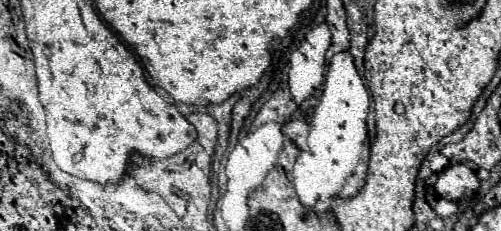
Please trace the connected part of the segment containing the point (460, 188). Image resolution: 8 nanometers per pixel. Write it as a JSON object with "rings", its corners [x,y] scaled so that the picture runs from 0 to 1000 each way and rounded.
{"rings":[[[902,706],[878,740],[866,792],[866,818],[882,861],[922,870],[942,853],[954,801],[958,801],[958,775],[930,706]]]}

